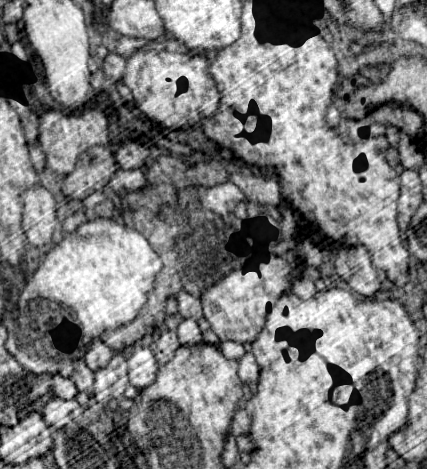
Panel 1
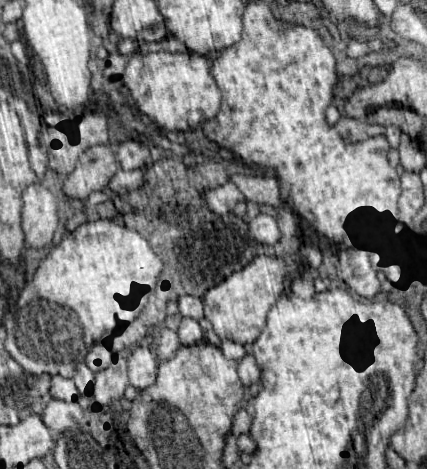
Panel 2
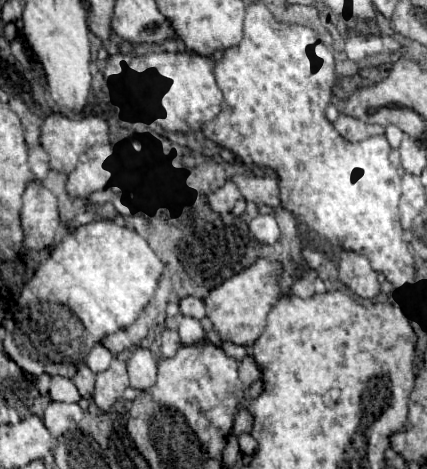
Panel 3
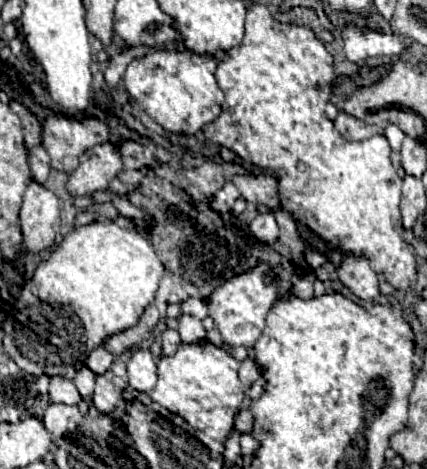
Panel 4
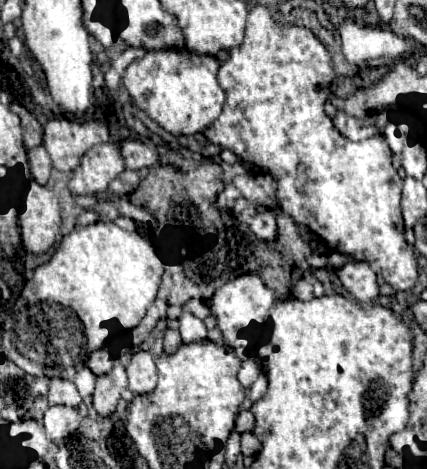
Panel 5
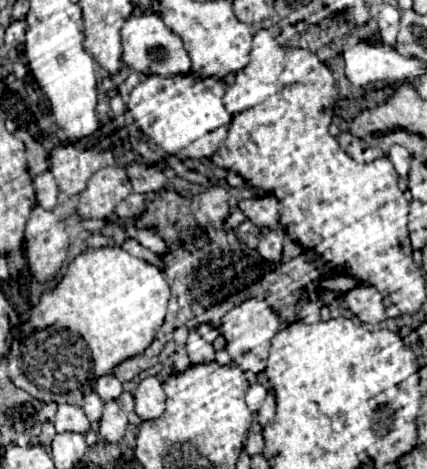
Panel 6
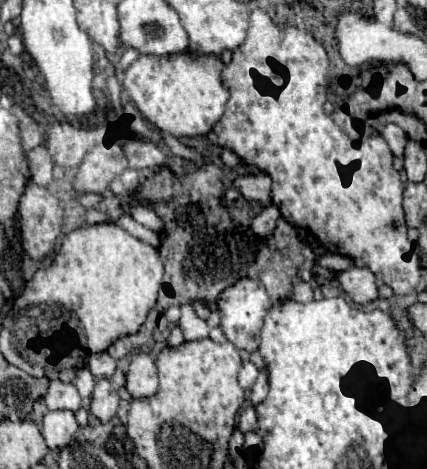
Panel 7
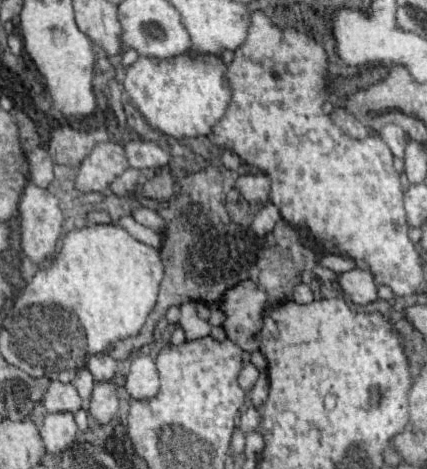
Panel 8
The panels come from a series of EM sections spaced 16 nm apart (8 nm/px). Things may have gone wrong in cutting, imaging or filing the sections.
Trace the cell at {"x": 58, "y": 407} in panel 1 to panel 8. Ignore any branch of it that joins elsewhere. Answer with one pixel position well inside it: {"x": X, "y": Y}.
{"x": 59, "y": 431}

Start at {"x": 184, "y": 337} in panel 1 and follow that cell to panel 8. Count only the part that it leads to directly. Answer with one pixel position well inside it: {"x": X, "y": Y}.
{"x": 191, "y": 323}

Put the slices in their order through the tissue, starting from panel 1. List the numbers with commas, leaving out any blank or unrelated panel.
1, 2, 3, 4, 5, 6, 7, 8

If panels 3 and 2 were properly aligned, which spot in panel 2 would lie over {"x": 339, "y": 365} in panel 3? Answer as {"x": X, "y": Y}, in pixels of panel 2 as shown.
{"x": 339, "y": 365}

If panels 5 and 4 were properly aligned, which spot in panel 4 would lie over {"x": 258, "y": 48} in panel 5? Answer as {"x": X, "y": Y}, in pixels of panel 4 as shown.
{"x": 258, "y": 48}

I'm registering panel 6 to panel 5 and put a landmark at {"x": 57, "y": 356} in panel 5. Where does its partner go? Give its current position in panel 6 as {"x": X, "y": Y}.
{"x": 65, "y": 381}

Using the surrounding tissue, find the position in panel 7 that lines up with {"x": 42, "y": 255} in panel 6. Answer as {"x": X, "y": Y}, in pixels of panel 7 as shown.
{"x": 36, "y": 230}

